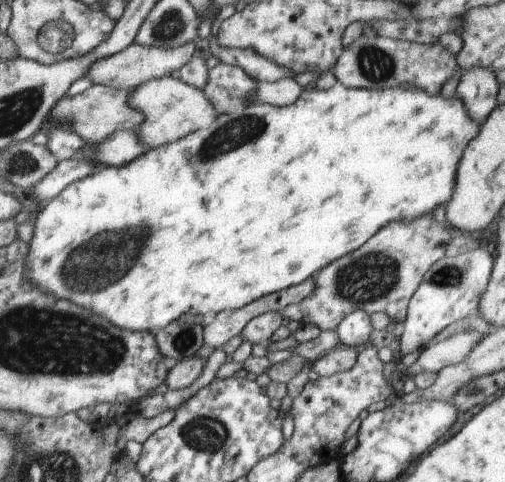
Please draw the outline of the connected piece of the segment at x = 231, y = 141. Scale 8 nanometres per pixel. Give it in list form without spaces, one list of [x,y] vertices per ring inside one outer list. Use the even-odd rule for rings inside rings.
[[[339,81],[329,89],[319,90],[310,85],[303,88],[301,95],[288,106],[253,104],[246,109],[219,114],[207,127],[175,143],[147,150],[121,167],[101,167],[85,179],[68,185],[48,203],[35,207],[38,216],[33,222],[35,231],[28,244],[30,250],[24,274],[30,283],[45,290],[46,294],[91,309],[116,326],[134,332],[146,331],[155,335],[191,309],[193,313],[201,313],[209,307],[209,311],[217,314],[225,310],[238,310],[259,297],[305,281],[315,271],[361,247],[383,225],[391,221],[416,220],[422,215],[433,214],[439,206],[447,205],[454,192],[462,153],[469,142],[477,137],[480,127],[457,95],[446,98],[442,93],[430,94],[409,84],[378,90],[348,88]]]

